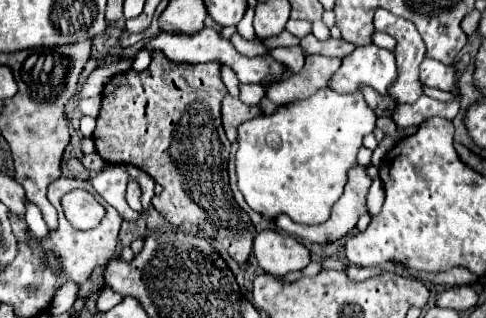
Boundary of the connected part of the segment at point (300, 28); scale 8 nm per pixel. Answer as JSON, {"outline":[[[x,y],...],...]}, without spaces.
{"outline":[[[290,19],[288,23],[286,23],[286,31],[290,31],[290,33],[294,33],[296,37],[306,37],[308,33],[310,33],[310,23],[306,23],[306,21],[294,21],[294,19]]]}

